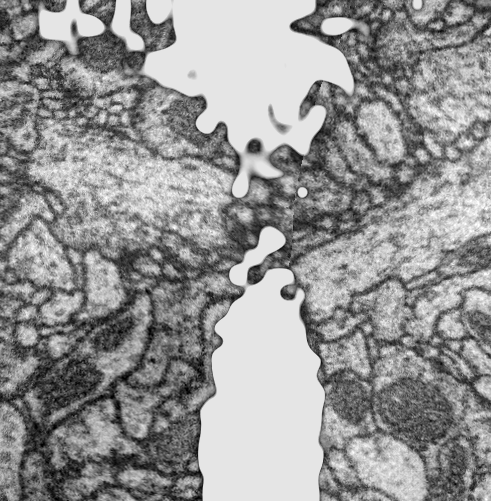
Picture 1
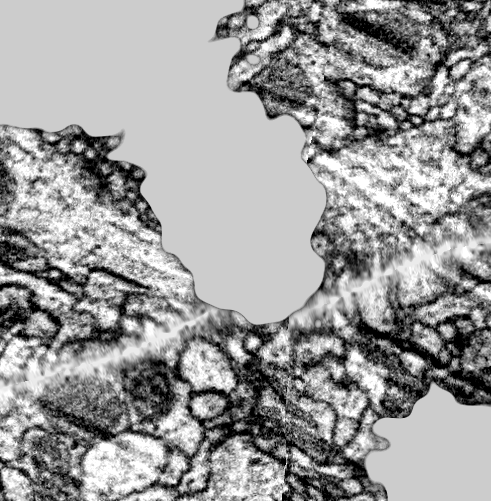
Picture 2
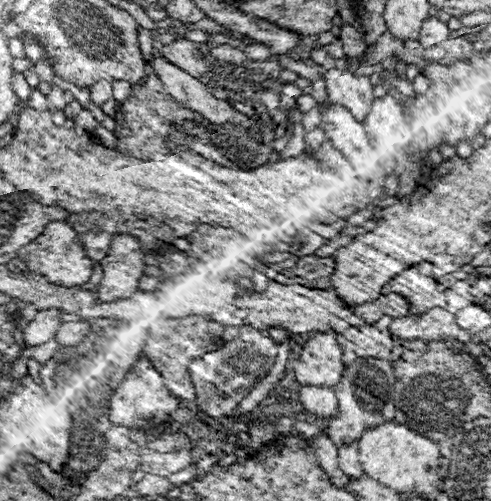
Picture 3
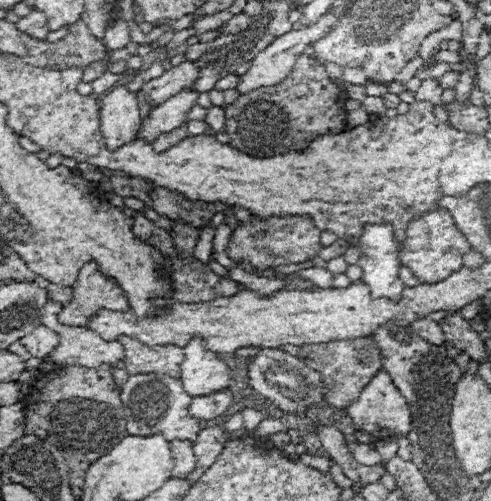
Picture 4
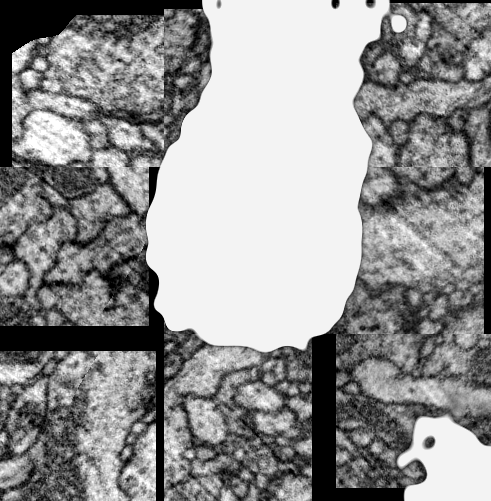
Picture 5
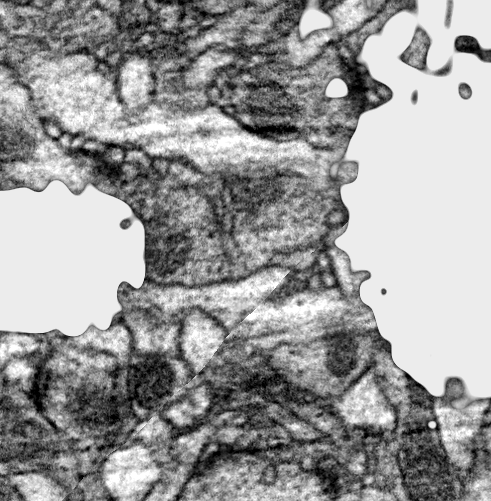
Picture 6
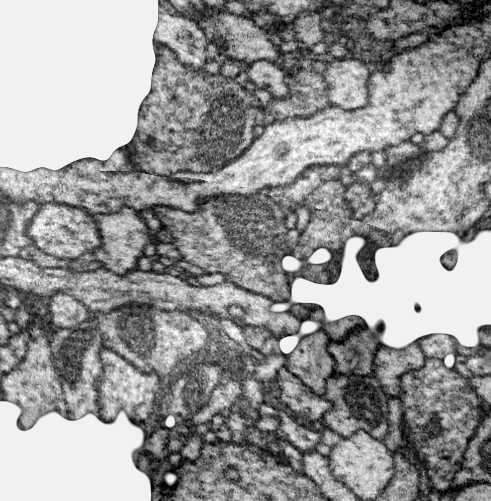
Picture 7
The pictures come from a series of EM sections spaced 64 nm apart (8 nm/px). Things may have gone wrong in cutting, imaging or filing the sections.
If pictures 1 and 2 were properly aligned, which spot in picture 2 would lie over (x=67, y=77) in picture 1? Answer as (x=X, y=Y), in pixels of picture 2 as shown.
(x=424, y=71)

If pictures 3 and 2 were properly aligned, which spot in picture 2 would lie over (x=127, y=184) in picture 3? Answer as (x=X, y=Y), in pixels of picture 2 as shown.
(x=386, y=190)

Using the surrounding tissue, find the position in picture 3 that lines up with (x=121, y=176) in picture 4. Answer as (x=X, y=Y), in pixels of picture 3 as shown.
(x=394, y=169)

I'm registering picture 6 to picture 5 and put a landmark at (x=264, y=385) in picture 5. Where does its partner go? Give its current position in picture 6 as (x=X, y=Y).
(x=205, y=87)

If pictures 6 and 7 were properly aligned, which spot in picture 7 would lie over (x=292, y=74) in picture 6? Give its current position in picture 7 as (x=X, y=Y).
(x=201, y=88)

